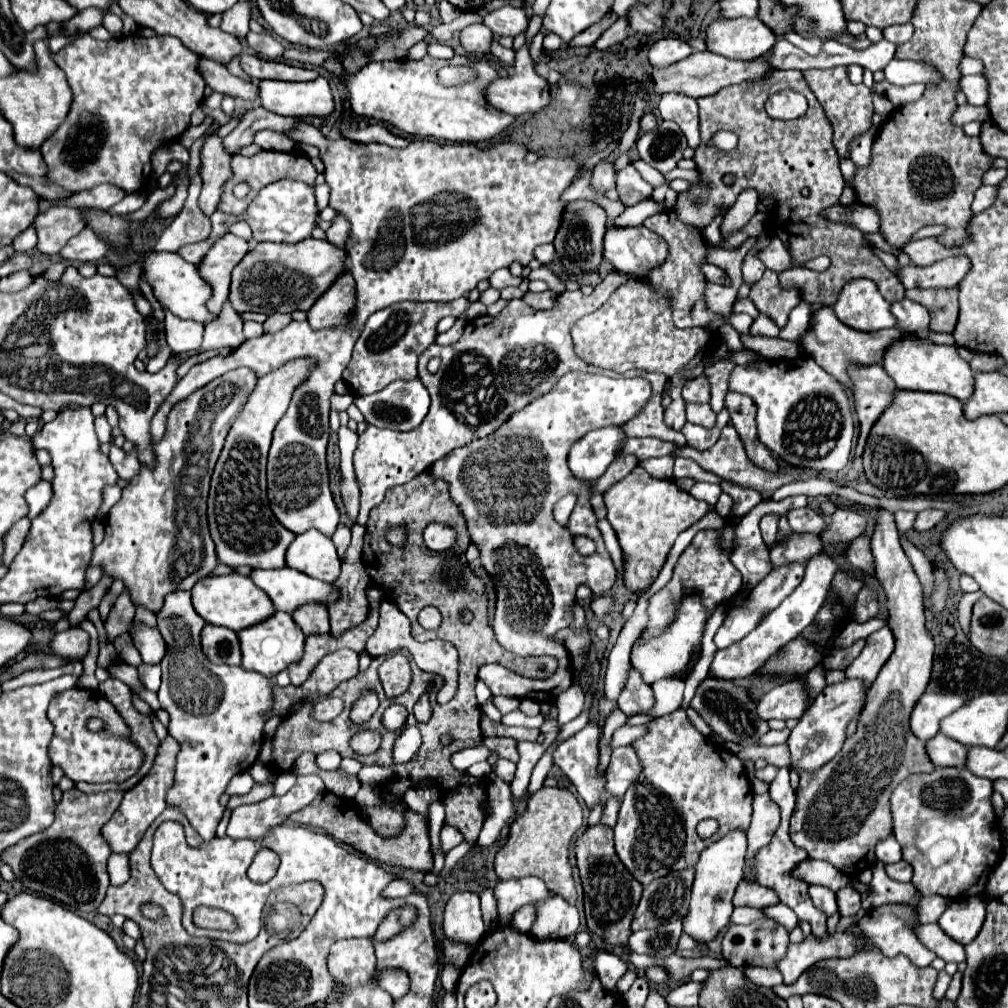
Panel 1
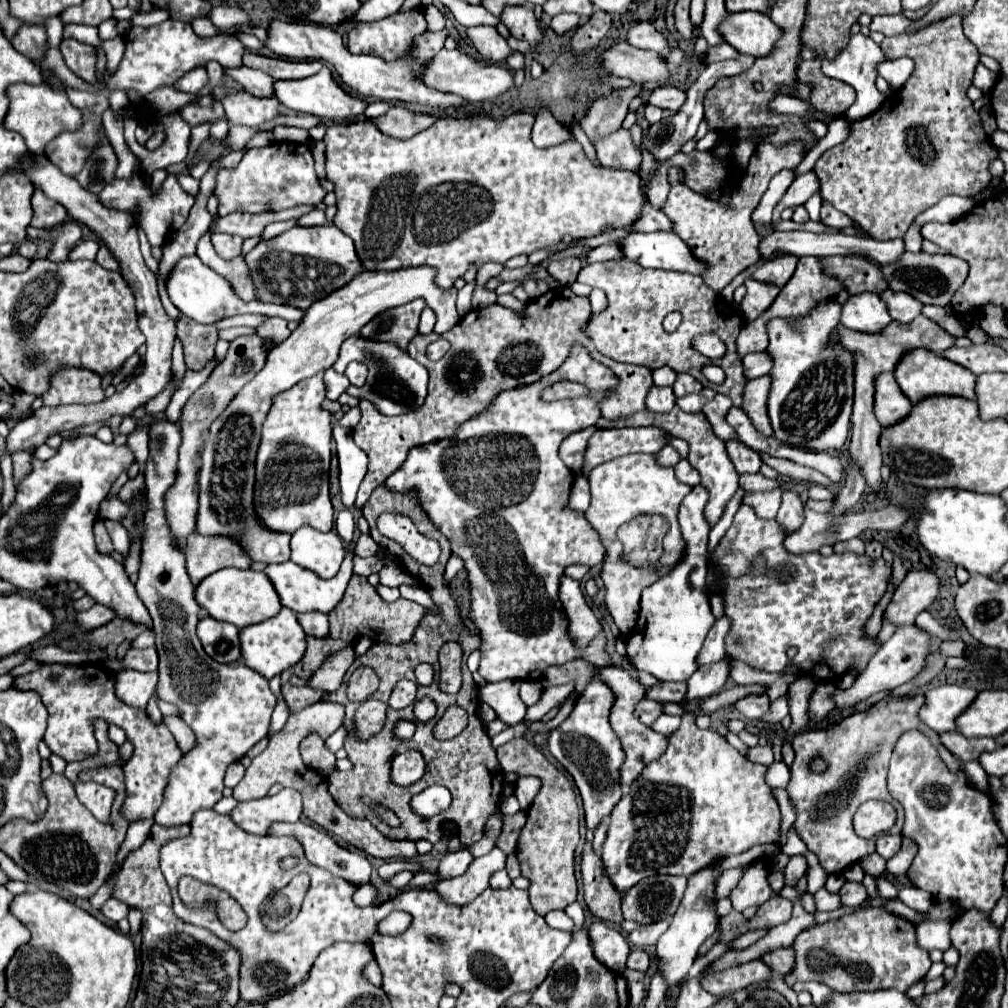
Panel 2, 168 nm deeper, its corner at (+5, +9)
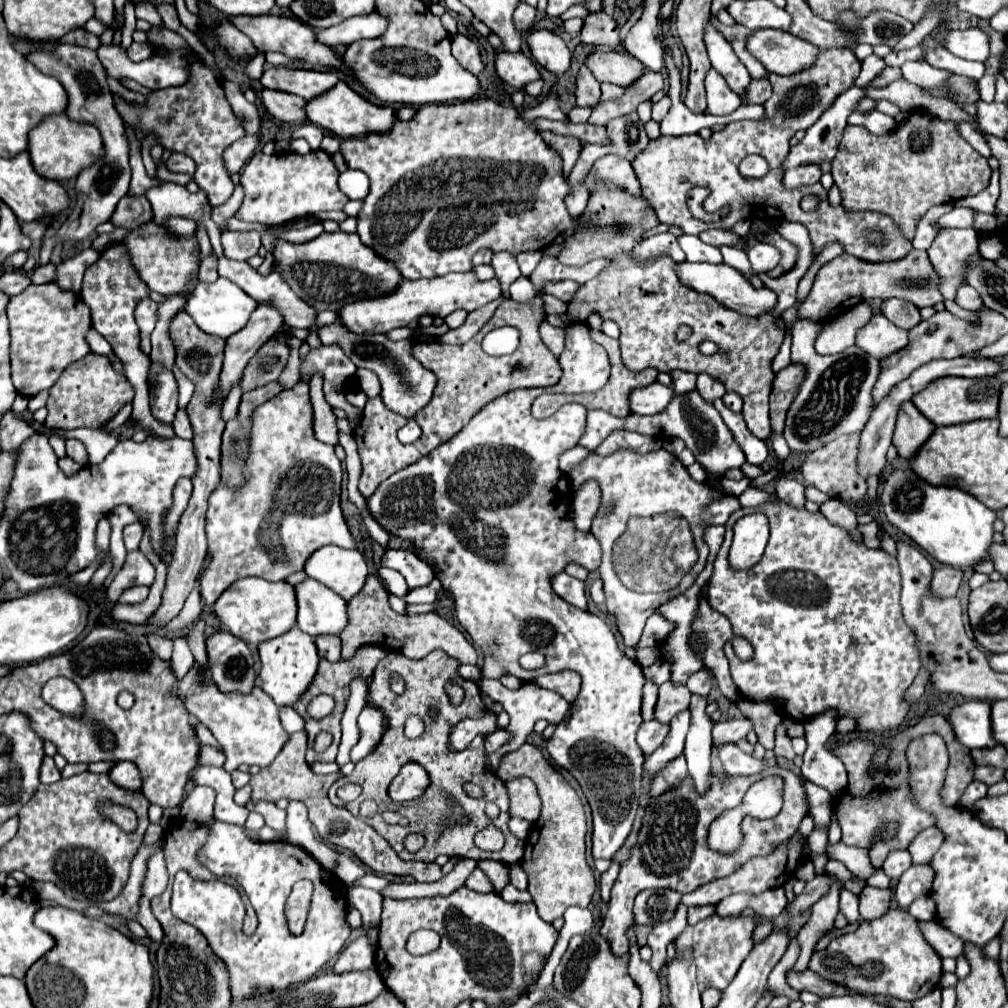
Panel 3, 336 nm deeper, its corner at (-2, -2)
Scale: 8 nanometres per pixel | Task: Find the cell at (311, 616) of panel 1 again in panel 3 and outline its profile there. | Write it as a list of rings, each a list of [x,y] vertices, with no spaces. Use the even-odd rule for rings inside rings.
[[[319,636],[315,640],[319,648],[319,656],[329,660],[329,662],[339,662],[341,660],[341,640],[339,636]]]

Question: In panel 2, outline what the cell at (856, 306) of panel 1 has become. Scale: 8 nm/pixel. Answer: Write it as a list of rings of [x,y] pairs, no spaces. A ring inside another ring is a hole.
[[[858,293],[850,295],[848,301],[842,305],[840,323],[848,329],[862,331],[862,333],[878,333],[892,321],[886,303],[878,293]]]

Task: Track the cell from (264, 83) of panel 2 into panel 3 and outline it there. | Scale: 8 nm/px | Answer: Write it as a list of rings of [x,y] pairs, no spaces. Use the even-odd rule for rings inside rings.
[[[263,90],[261,100],[267,112],[275,116],[277,120],[283,120],[283,122],[307,120],[307,114],[305,114],[307,100],[305,98],[299,98],[287,92],[279,92],[279,90]]]

